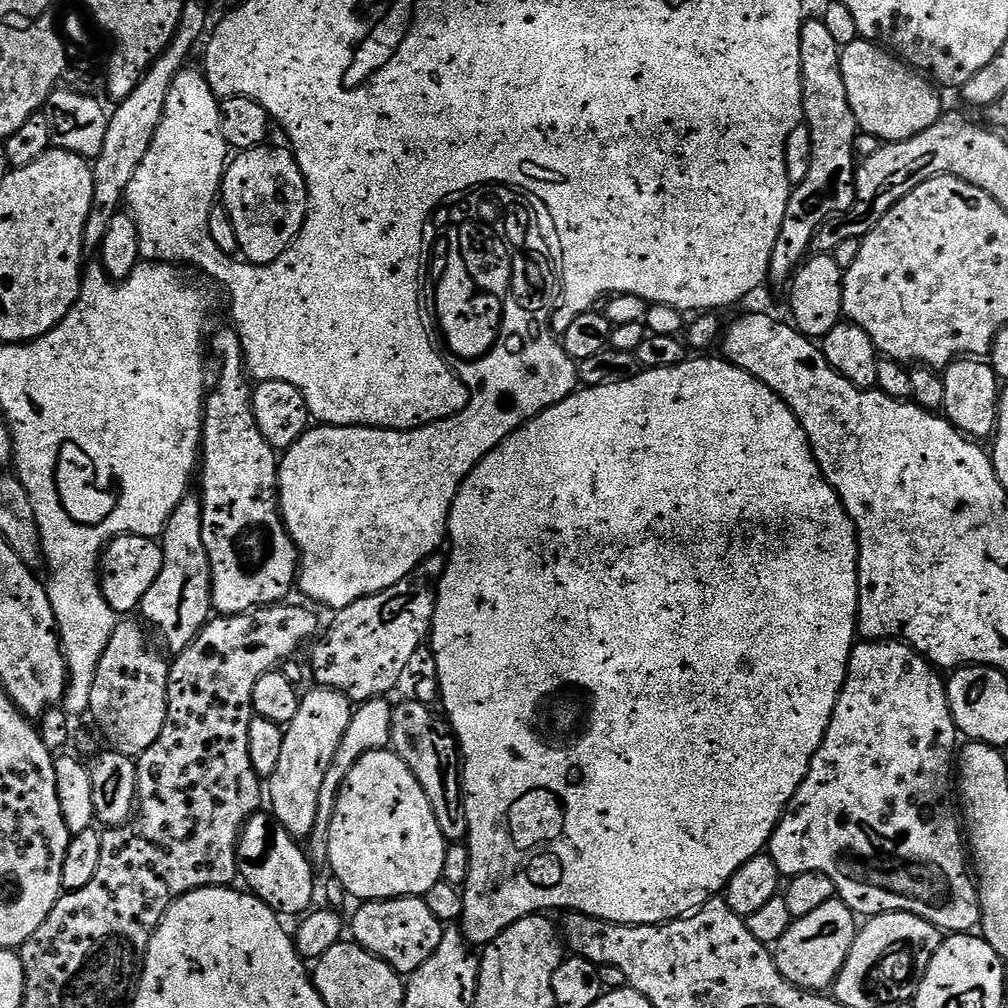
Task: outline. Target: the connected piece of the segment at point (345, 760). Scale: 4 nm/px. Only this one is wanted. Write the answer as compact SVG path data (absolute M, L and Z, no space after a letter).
M384 698L363 701L353 711L350 726L346 726L346 734L342 734L342 742L338 742L338 750L334 754L334 759L330 761L330 770L326 770L326 778L322 781L322 794L318 794L318 818L310 837L310 852L317 861L320 859L320 862L324 862L328 859L328 831L334 818L334 806L338 802L342 782L346 782L346 774L350 774L358 758L362 758L367 752L379 752L391 745L393 705L387 704L388 702Z

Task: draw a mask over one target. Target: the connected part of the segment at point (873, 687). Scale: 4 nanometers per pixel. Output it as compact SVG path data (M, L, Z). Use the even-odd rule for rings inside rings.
M885 638L883 640L869 640L867 642L860 642L855 645L848 659L848 673L844 679L844 685L840 691L840 697L836 700L834 706L834 714L830 718L830 726L826 730L826 734L822 738L822 746L818 746L818 750L814 754L814 758L810 762L810 770L806 774L806 778L802 782L802 786L798 786L798 790L794 794L794 798L784 809L783 816L776 824L776 829L772 831L772 839L770 841L770 855L772 861L778 866L781 876L793 877L798 874L806 874L807 872L821 872L826 874L826 878L830 878L830 882L834 882L836 887L836 895L851 912L856 913L860 918L871 918L874 916L881 916L884 912L909 912L918 918L922 918L926 922L930 922L934 927L940 929L944 934L968 934L980 927L980 895L976 889L976 880L973 873L970 871L970 856L966 851L966 836L962 831L961 821L958 819L958 812L951 808L950 805L944 801L944 795L948 792L948 787L953 787L954 784L954 757L958 752L958 743L956 744L956 736L958 737L958 729L952 711L948 705L948 689L946 687L946 680L943 675L933 665L929 664L911 644L901 642L895 638Z

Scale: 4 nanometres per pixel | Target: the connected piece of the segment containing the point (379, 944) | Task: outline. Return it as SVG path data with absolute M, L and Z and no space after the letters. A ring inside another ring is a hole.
M399 896L393 900L366 900L350 916L350 936L370 954L385 960L396 972L411 974L438 950L446 931L445 925L434 918L423 896Z

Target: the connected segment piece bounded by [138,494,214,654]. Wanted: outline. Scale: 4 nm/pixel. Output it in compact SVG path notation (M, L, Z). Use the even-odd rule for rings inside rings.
M196 494L184 496L164 527L162 574L154 578L154 586L146 590L138 609L139 615L144 615L143 619L160 631L172 654L185 652L196 641L214 612L212 571L210 558L206 554L206 542L202 542L203 525L204 505L201 497Z

